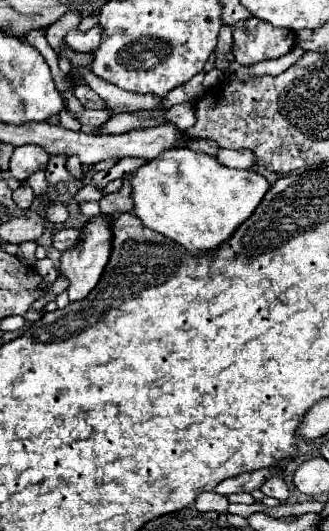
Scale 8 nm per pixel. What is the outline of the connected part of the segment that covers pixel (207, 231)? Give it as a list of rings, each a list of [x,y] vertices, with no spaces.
[[[170,149],[142,165],[132,175],[134,211],[140,221],[180,243],[190,255],[210,255],[252,215],[270,183],[254,171],[240,171],[218,165],[204,153]]]

